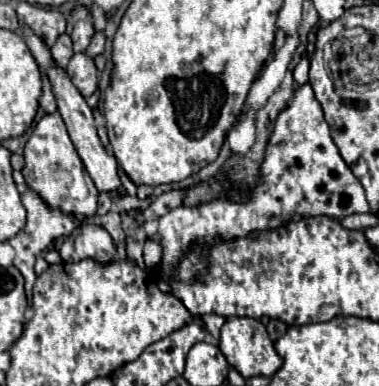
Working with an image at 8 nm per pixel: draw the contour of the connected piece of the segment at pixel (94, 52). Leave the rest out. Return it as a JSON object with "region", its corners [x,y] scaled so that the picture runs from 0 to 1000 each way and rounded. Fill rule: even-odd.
{"region":[[[251,83],[251,93],[245,93],[245,104],[240,104],[240,114],[235,114],[224,140],[251,150],[251,145],[261,145],[272,135],[272,124],[277,124],[277,93],[272,93],[272,83]]]}

